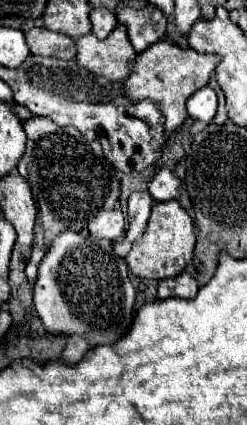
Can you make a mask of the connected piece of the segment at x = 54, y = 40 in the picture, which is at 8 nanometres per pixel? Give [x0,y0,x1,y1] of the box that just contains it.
[25,26,75,60]

